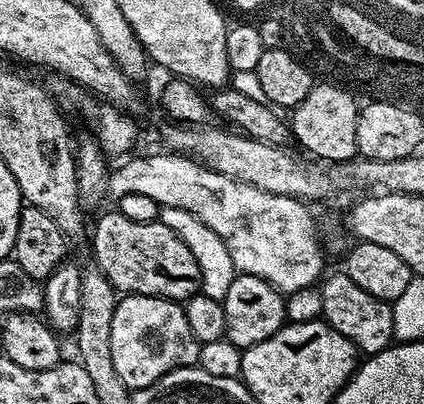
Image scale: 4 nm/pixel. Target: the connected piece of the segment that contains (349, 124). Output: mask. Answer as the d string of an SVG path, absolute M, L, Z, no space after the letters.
M336 82L314 83L311 94L291 110L291 136L318 160L352 160L358 155L355 126L359 104L353 101L348 87Z

